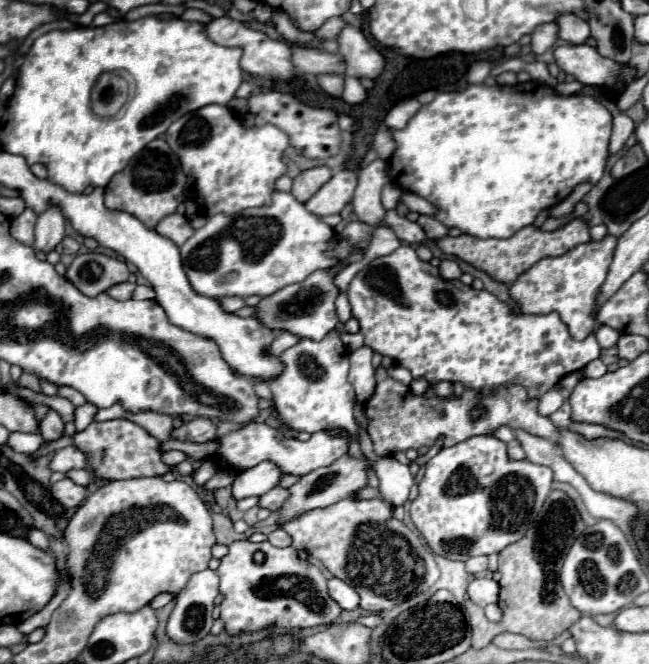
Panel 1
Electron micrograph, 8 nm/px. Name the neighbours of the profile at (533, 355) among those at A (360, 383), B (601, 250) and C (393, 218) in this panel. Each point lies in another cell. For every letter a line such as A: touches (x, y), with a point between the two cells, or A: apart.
A: touches (370, 348)
B: touches (562, 320)
C: touches (408, 243)

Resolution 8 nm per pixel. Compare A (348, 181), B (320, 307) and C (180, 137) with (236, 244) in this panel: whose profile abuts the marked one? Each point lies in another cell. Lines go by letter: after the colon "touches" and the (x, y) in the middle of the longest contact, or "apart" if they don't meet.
A: touches (310, 211)
B: touches (297, 281)
C: touches (244, 209)

